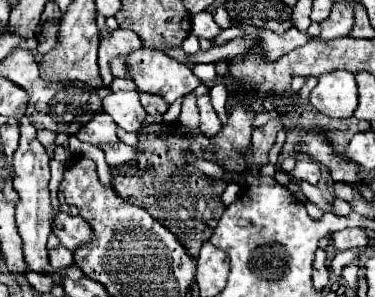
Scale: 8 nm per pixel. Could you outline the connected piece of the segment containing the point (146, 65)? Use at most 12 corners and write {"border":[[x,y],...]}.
{"border":[[160,50],[126,56],[138,92],[168,104],[200,86],[186,64]]}

